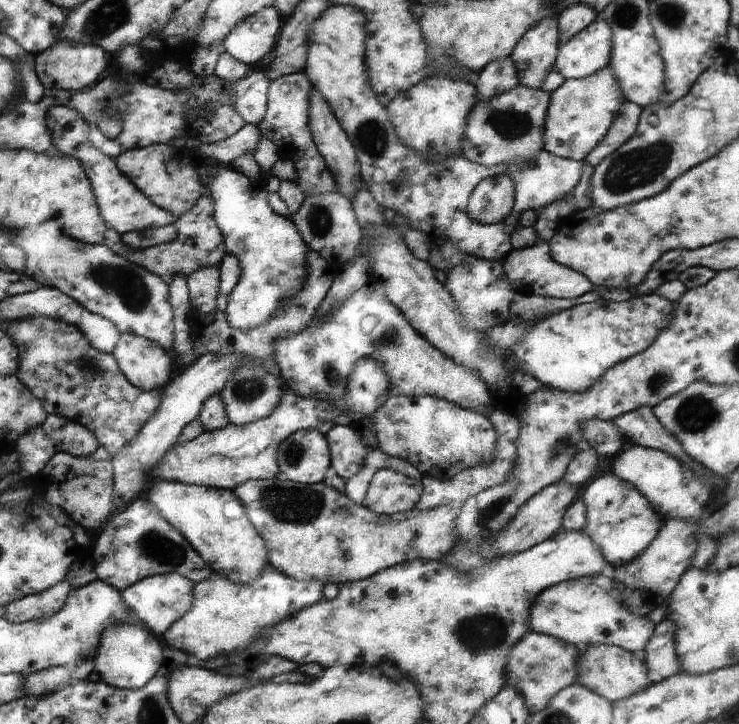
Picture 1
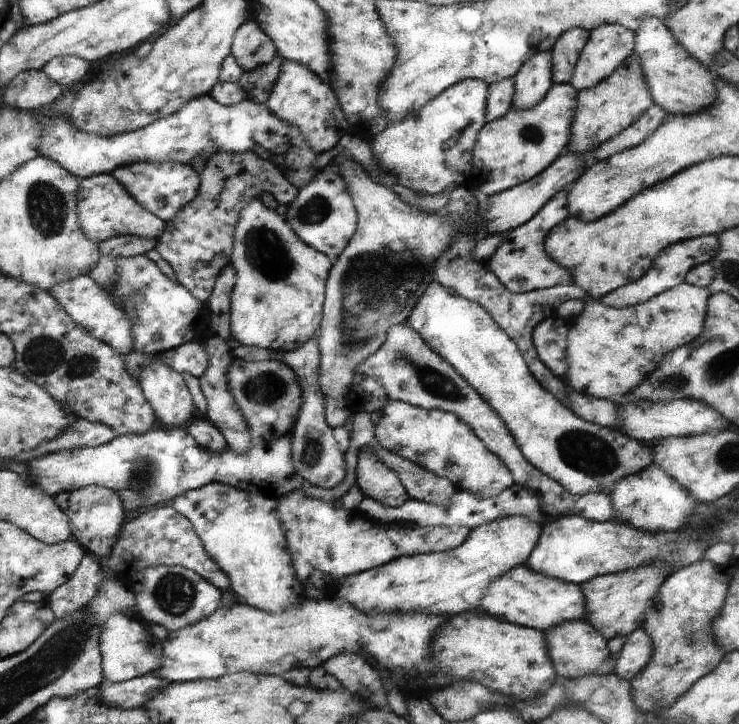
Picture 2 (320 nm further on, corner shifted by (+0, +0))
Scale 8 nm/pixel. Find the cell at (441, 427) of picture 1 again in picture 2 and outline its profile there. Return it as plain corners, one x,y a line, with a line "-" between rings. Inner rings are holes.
390,401
384,408
371,413
371,421
375,442
381,447
441,475
459,491
490,498
514,485
510,469
455,414

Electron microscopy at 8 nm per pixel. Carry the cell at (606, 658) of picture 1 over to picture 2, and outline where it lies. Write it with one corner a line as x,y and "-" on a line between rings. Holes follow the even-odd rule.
582,619
564,621
546,629
544,634
548,639
549,654
552,656
558,676
575,679
585,674
604,672
606,660
611,656
606,645
607,640
588,622

